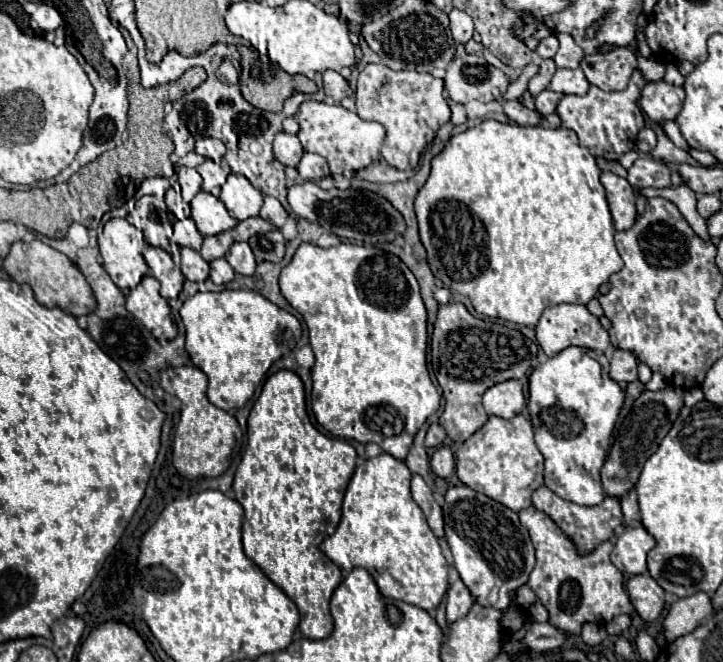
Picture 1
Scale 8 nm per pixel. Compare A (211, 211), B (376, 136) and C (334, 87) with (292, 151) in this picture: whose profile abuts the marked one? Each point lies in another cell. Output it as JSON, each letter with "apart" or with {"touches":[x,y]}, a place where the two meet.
{"A":"apart","B":{"touches":[300,142]},"C":"apart"}

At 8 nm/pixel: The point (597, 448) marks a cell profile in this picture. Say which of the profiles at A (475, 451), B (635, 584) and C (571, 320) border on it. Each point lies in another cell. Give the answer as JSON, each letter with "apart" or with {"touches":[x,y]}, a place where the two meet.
{"A":{"touches":[537,446]},"B":"apart","C":{"touches":[577,346]}}

